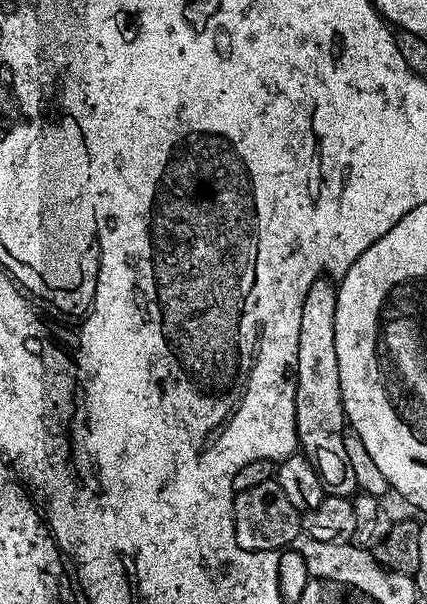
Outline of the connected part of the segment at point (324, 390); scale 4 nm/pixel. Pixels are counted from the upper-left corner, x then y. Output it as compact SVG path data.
M326 278L312 282L300 314L300 338L298 339L298 385L296 386L296 426L301 451L312 462L322 479L327 496L353 497L356 485L353 481L352 462L348 462L348 450L344 450L344 438L348 431L346 411L340 394L340 366L336 358L336 302L337 287Z

